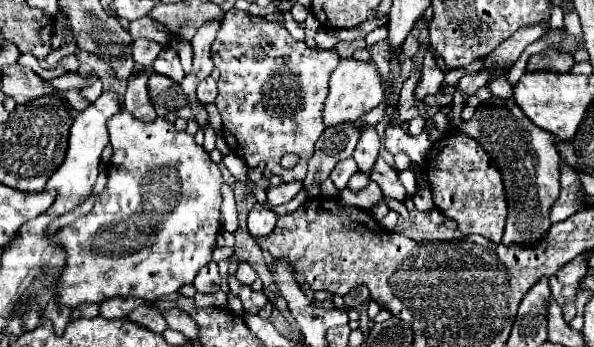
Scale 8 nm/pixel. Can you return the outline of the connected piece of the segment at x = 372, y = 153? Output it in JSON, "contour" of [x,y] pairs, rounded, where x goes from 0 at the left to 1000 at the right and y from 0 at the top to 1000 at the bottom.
{"contour":[[[611,360],[604,412],[601,412],[598,441],[594,441],[594,458],[604,476],[604,493],[618,499],[628,481],[628,470],[638,447],[638,424],[641,424],[641,412],[638,412],[638,389],[635,389],[631,366],[628,360]]]}

